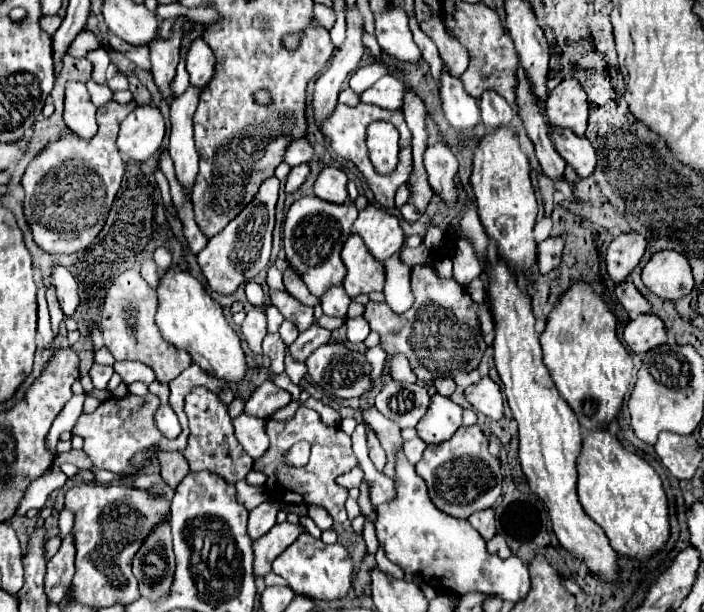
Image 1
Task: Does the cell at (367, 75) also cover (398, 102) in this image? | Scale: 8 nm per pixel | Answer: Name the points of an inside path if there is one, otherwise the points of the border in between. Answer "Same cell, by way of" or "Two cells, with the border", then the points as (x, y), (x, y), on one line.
Two cells, with the border (360, 95), (362, 94), (362, 92), (369, 90), (378, 80), (381, 80), (384, 76), (386, 76), (386, 74), (390, 74)

